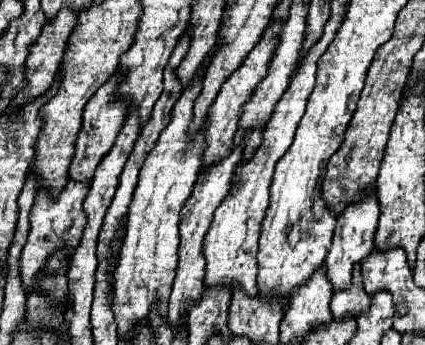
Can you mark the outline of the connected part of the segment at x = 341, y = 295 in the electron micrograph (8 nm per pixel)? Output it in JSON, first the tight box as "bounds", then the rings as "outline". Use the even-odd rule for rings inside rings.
{"bounds":[330,266,370,322],"outline":[[[356,266],[354,274],[352,274],[352,286],[346,288],[344,292],[334,292],[330,310],[338,322],[344,320],[346,316],[356,318],[360,312],[368,312],[370,296],[364,292],[362,284],[364,282],[362,282],[362,274],[360,274],[360,266]]]}

